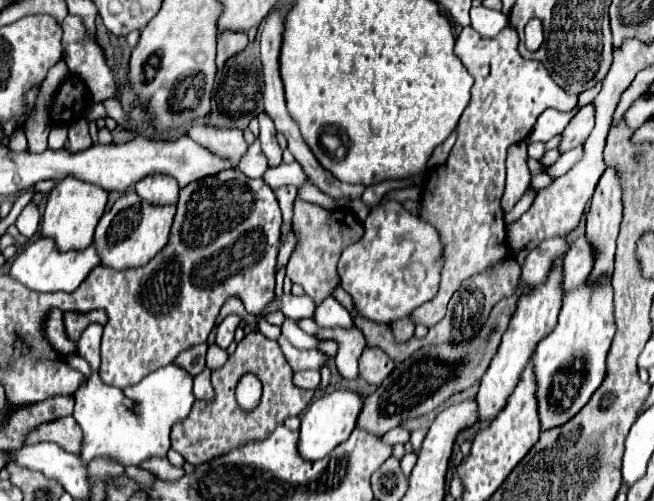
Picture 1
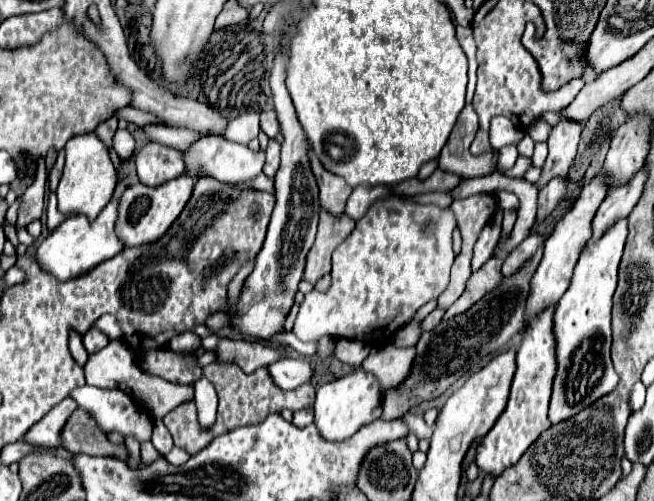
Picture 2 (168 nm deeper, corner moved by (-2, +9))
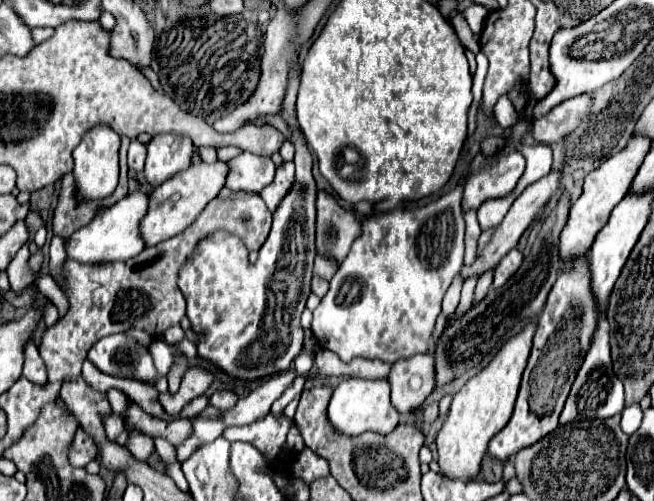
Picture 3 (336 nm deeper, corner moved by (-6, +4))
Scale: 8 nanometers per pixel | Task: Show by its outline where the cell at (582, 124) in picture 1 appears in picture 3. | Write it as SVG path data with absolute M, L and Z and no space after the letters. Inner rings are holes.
M555 171L555 173L549 173L547 177L543 177L543 179L539 179L539 181L535 181L533 185L529 185L515 201L513 201L513 205L511 205L511 209L509 209L509 213L505 215L505 219L501 221L501 225L493 231L493 237L491 237L491 241L479 251L479 255L477 255L477 259L473 261L473 265L471 267L463 267L461 269L461 277L463 277L463 281L467 281L469 277L481 277L485 271L491 271L491 269L495 269L497 267L497 263L499 263L499 259L507 253L507 251L511 251L517 243L519 243L519 237L525 233L525 229L531 225L531 221L535 219L535 215L543 209L543 205L549 201L549 197L555 193L555 189L559 187L559 177L561 177L561 171Z

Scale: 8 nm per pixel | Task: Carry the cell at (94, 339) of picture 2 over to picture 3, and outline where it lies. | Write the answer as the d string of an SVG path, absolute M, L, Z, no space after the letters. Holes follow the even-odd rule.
M115 333L99 339L89 349L89 361L107 375L129 377L143 383L155 383L157 369L147 347L139 345L127 333Z

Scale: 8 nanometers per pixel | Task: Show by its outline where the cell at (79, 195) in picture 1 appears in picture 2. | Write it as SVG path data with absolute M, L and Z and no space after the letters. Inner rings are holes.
M89 132L73 136L65 144L65 152L67 160L61 182L57 186L57 208L61 214L83 214L89 220L95 220L95 216L99 216L99 212L111 200L117 184L117 172L109 158L107 146L93 132Z

